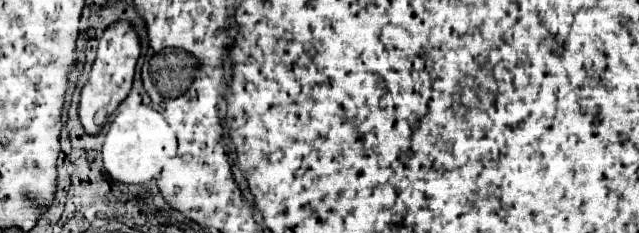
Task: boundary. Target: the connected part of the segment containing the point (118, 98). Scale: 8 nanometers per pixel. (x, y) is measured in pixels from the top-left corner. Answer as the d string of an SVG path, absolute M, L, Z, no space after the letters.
M128 20L112 22L100 36L96 60L90 70L90 78L80 92L80 120L88 134L100 132L100 128L108 122L108 116L128 96L138 58L140 58L140 36L136 32L136 26Z

